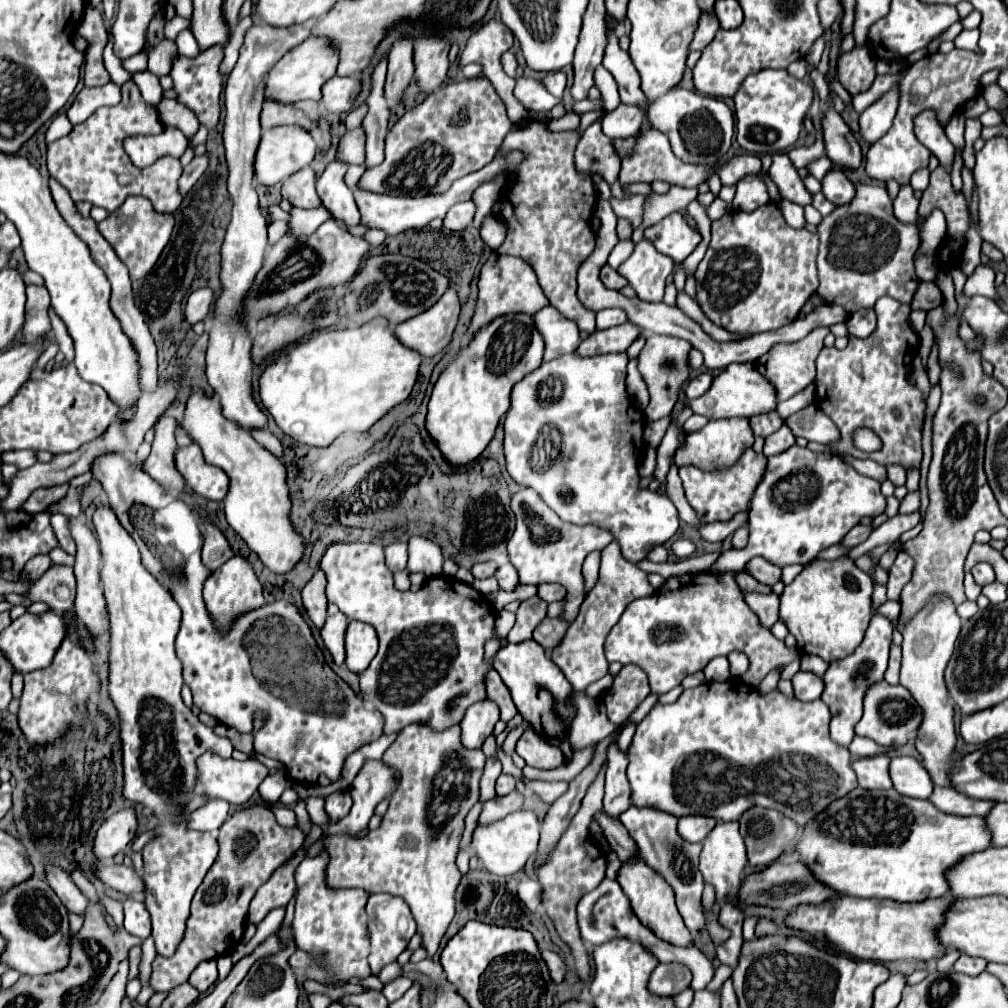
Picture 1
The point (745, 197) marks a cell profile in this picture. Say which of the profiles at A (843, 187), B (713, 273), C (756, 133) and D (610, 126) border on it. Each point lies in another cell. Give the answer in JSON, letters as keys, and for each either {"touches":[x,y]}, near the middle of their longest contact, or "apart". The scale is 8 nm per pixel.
{"A":"apart","B":{"touches":[750,210]},"C":"apart","D":"apart"}

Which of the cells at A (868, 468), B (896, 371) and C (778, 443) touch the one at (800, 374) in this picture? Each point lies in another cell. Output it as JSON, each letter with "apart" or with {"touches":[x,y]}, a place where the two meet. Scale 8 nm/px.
{"A":"apart","B":{"touches":[816,364]},"C":"apart"}

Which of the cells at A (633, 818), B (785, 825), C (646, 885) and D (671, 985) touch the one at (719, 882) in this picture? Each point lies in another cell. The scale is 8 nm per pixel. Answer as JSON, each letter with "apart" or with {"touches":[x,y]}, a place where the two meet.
{"A":{"touches":[698,866]},"B":{"touches":[744,843]},"C":"apart","D":"apart"}

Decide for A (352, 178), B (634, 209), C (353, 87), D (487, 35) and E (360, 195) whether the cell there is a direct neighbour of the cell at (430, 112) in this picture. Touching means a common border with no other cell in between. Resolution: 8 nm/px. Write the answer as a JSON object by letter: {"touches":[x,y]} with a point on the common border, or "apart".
{"A":{"touches":[361,176]},"B":"apart","C":"apart","D":{"touches":[499,97]},"E":{"touches":[453,181]}}

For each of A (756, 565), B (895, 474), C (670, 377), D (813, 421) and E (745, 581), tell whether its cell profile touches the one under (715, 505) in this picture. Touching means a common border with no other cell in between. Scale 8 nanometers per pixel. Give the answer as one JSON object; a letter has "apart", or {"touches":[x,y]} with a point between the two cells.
{"A":"apart","B":"apart","C":"apart","D":"apart","E":"apart"}

